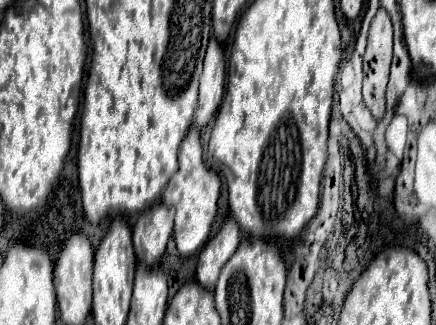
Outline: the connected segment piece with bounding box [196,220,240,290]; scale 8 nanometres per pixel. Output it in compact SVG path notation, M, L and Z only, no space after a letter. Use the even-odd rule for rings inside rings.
M226 220L224 226L218 230L218 234L214 234L200 250L198 268L196 268L196 278L200 286L208 290L216 286L222 266L230 260L238 244L240 244L240 228L234 220Z

